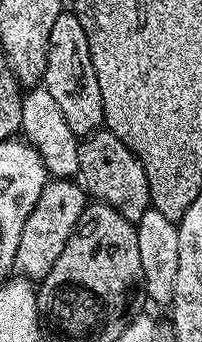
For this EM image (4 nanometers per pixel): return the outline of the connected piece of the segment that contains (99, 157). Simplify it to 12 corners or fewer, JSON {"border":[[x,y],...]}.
{"border":[[110,130],[80,139],[90,199],[136,224],[151,208],[143,164]]}

